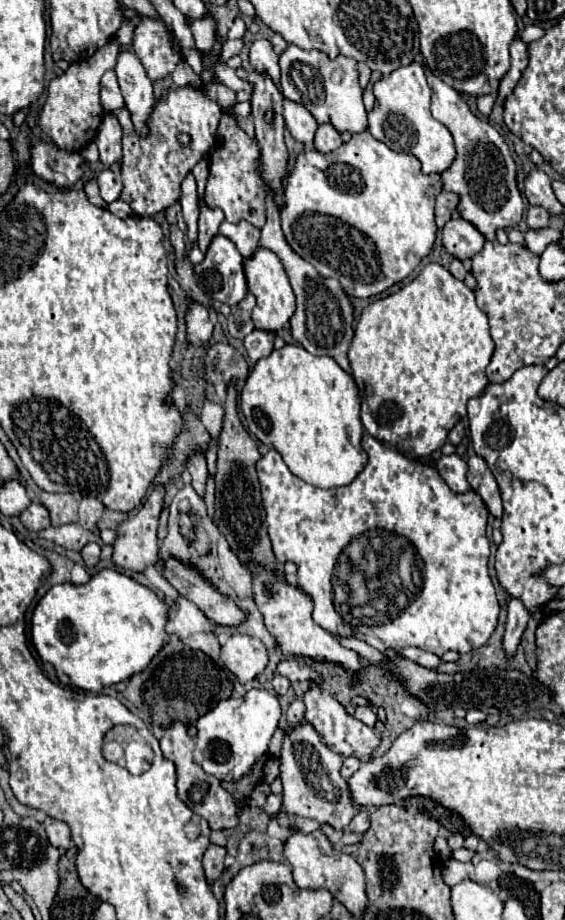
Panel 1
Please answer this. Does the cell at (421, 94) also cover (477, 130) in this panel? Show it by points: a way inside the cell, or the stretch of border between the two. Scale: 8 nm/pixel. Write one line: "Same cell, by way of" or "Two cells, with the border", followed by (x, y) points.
Two cells, with the border (425, 67), (428, 82), (433, 90), (431, 113), (435, 119), (438, 119), (451, 132), (457, 152), (456, 159), (451, 167), (441, 174)

